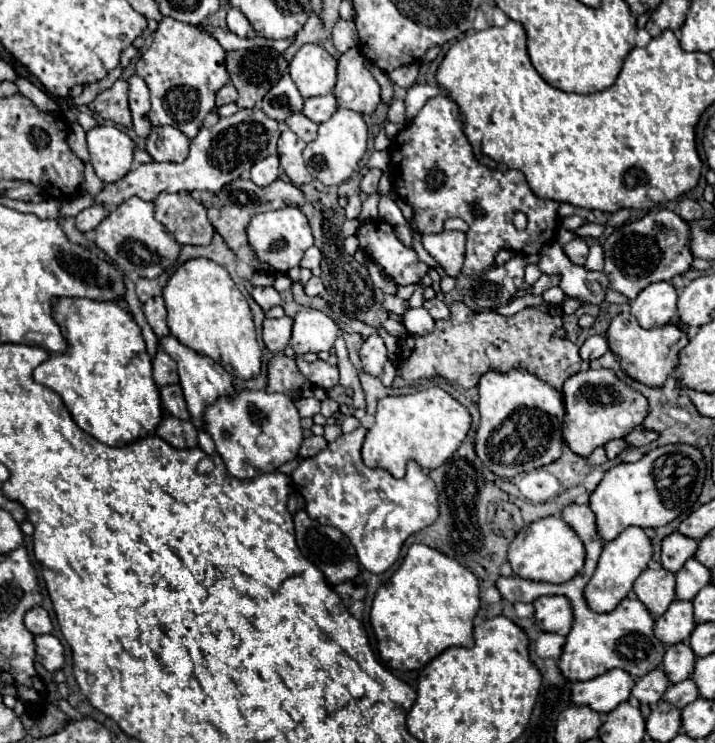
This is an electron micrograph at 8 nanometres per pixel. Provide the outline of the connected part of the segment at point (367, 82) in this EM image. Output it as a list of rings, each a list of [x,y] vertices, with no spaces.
[[[350,47],[338,59],[338,81],[334,95],[340,107],[372,113],[380,103],[380,85],[364,65],[358,47]]]

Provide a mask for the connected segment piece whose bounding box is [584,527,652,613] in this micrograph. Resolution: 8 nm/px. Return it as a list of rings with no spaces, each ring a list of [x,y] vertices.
[[[628,527],[614,541],[608,541],[598,559],[598,567],[596,567],[592,579],[584,587],[584,599],[586,599],[588,607],[596,613],[614,611],[616,605],[624,597],[628,597],[636,577],[648,567],[650,559],[652,559],[652,543],[650,543],[648,535],[644,533],[644,529],[640,529],[640,527]]]

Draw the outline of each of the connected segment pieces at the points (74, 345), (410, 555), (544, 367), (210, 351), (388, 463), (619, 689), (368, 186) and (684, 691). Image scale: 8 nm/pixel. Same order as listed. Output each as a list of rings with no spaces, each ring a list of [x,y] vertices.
[[[54,297],[52,317],[58,323],[68,345],[64,353],[52,353],[48,361],[40,363],[34,369],[34,381],[56,391],[68,407],[70,415],[74,411],[74,421],[78,423],[78,427],[106,445],[122,447],[148,433],[154,433],[164,411],[160,405],[158,387],[152,379],[152,363],[146,353],[142,331],[130,311],[116,303],[102,303],[84,297]]]
[[[410,545],[398,571],[376,591],[370,611],[382,661],[392,669],[414,671],[448,647],[472,647],[472,619],[478,607],[480,589],[472,571],[428,545]]]
[[[454,301],[448,307],[450,317],[436,321],[432,333],[420,337],[412,335],[400,343],[396,367],[402,379],[414,381],[422,377],[442,377],[468,389],[476,387],[486,371],[508,373],[512,369],[524,369],[560,391],[564,381],[582,367],[578,347],[572,341],[554,335],[563,325],[560,316],[548,315],[536,307],[526,307],[512,317],[504,317],[492,310],[472,311],[462,301]]]
[[[206,257],[188,259],[172,271],[162,295],[168,309],[170,333],[180,343],[230,367],[232,375],[240,379],[260,373],[260,347],[250,307],[224,267]]]
[[[430,387],[412,395],[384,397],[378,401],[376,423],[366,433],[362,445],[362,461],[372,469],[384,469],[400,479],[406,473],[406,463],[412,459],[424,469],[440,467],[464,441],[472,417],[464,405],[450,397],[440,387]]]
[[[610,669],[588,681],[572,683],[572,703],[578,707],[590,707],[596,713],[610,713],[620,703],[628,701],[634,681],[622,669]]]
[[[370,169],[370,171],[366,171],[364,177],[362,177],[362,181],[360,181],[360,191],[362,191],[362,193],[368,193],[368,195],[376,193],[380,175],[382,175],[380,169]]]
[[[692,679],[670,685],[666,689],[666,695],[664,695],[664,701],[668,701],[670,705],[674,705],[678,709],[684,709],[694,699],[698,699],[698,687],[696,687],[696,683]]]

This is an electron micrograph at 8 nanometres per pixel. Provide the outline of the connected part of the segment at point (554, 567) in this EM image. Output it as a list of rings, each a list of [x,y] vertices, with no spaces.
[[[560,515],[544,517],[524,527],[508,549],[508,563],[514,575],[542,583],[566,583],[584,567],[584,547],[578,535],[562,521]]]

